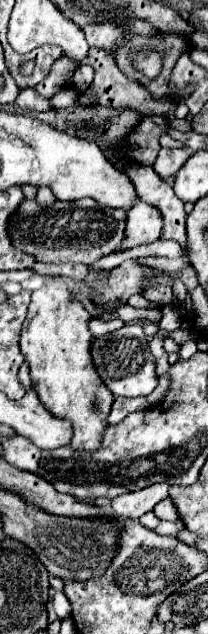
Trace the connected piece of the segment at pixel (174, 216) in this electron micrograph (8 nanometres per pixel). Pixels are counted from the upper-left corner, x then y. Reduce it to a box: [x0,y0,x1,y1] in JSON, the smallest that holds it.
[125,164,187,252]

